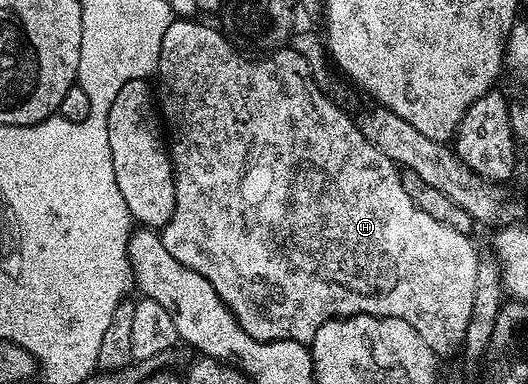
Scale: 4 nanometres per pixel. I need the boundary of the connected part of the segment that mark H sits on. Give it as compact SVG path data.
M177 17L174 18L173 24L167 29L167 33L163 33L163 41L159 49L159 61L157 62L157 70L155 72L155 80L157 79L157 87L155 83L155 99L159 104L159 114L163 120L164 126L167 128L167 146L169 149L169 160L173 162L173 176L175 177L175 209L171 213L171 221L167 221L167 225L160 228L159 234L163 245L167 249L167 253L171 253L171 257L175 257L175 261L179 261L187 269L195 269L195 273L199 273L203 277L207 277L207 281L211 281L211 285L215 285L215 293L219 293L219 297L231 309L231 313L239 321L239 325L243 325L243 329L251 337L255 337L260 343L267 341L283 341L284 339L294 339L306 345L312 344L315 333L319 329L319 325L323 325L329 319L340 319L346 315L374 315L375 317L399 317L399 321L407 321L407 325L411 325L411 329L415 329L415 333L419 333L422 341L428 345L432 351L436 351L438 356L445 357L445 354L452 349L453 346L460 344L464 340L467 333L468 322L471 321L472 306L475 303L475 277L477 262L479 260L479 252L473 248L473 243L469 240L470 236L466 232L459 229L451 229L451 225L435 221L435 217L431 217L428 213L423 213L423 209L419 209L419 205L415 205L415 201L411 201L411 197L407 197L407 193L403 189L403 181L401 180L401 171L396 163L391 162L383 153L379 153L379 149L375 149L375 145L371 145L371 141L367 141L367 137L363 137L360 126L356 122L353 123L320 91L318 80L315 78L315 72L309 63L301 56L301 54L292 49L278 49L262 54L261 59L248 59L245 55L240 55L236 51L238 48L216 26L208 27L205 23L196 23L198 20L193 17Z

